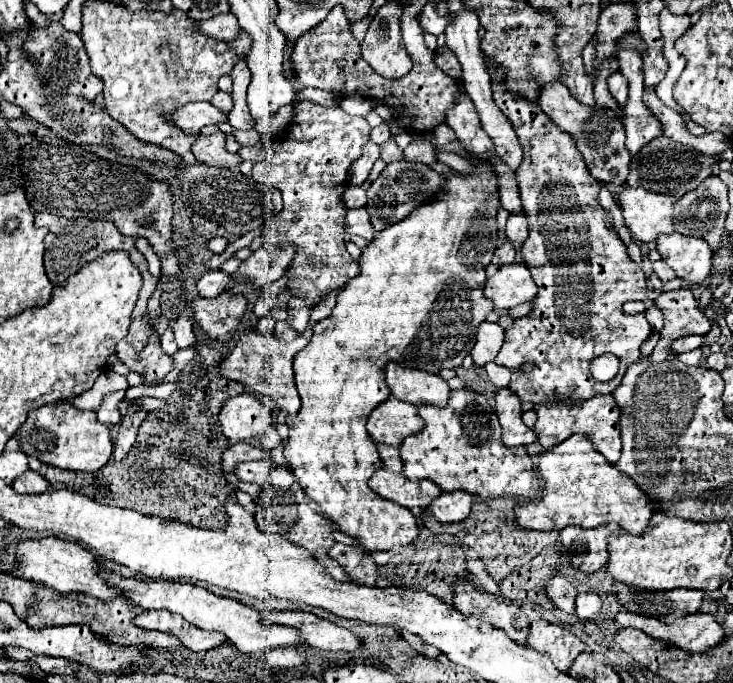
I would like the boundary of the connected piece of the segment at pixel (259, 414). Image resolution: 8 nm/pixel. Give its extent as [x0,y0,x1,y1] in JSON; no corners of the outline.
[219,393,273,447]

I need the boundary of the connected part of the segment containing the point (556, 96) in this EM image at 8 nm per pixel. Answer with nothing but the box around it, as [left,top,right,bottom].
[539,81,631,185]

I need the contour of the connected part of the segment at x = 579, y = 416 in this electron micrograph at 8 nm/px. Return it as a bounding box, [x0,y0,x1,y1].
[535,395,621,463]

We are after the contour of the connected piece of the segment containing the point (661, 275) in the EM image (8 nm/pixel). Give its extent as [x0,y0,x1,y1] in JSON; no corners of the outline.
[653,260,677,282]

